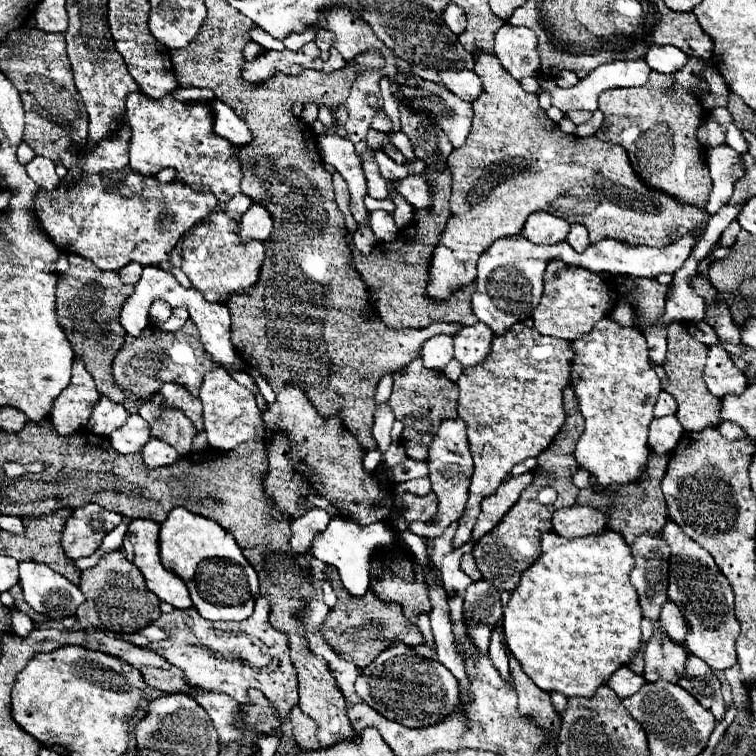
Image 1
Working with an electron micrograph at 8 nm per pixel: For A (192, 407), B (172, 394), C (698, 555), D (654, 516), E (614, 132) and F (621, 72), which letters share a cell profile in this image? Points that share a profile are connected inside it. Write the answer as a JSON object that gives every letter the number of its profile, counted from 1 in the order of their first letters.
{"A":1,"B":1,"C":2,"D":3,"E":4,"F":5}

